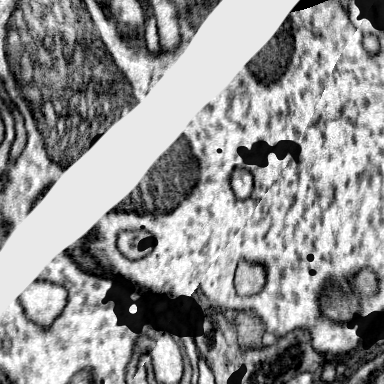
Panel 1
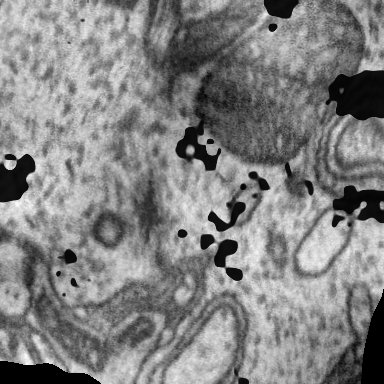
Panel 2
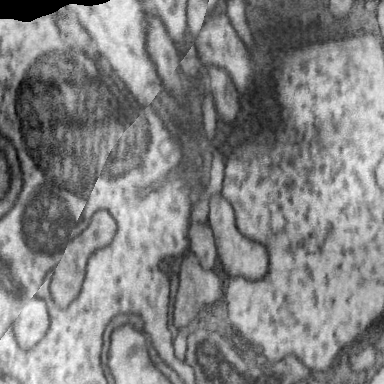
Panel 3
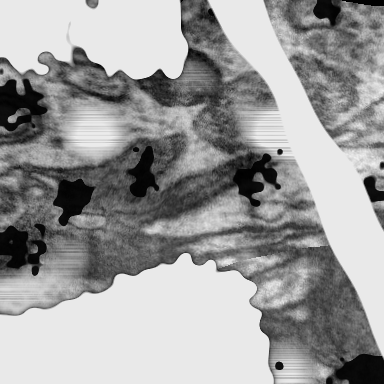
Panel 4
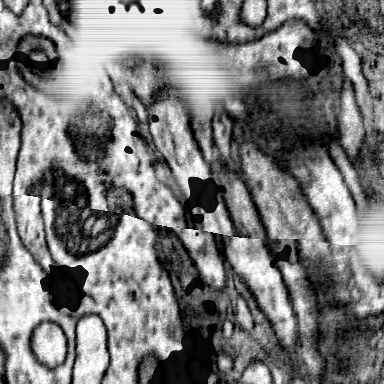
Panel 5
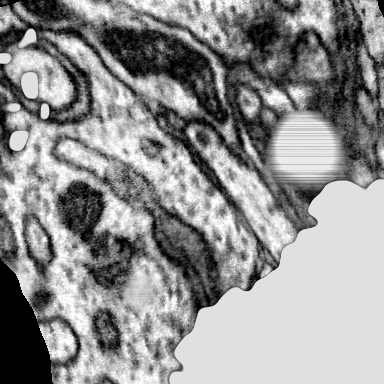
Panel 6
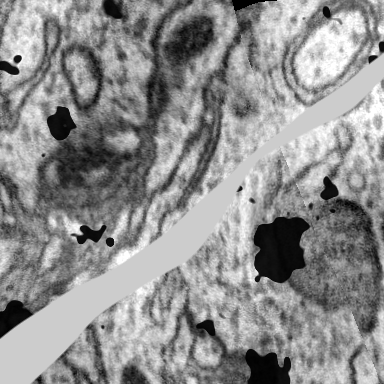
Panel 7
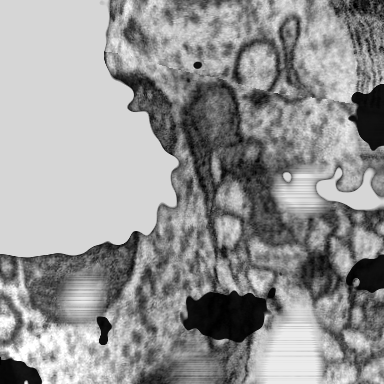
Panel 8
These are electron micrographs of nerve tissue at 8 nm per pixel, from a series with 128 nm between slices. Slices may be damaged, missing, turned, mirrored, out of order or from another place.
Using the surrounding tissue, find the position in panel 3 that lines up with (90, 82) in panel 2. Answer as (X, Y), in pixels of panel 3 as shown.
(278, 125)

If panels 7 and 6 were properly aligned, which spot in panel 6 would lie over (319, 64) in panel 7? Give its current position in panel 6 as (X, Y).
(54, 87)

